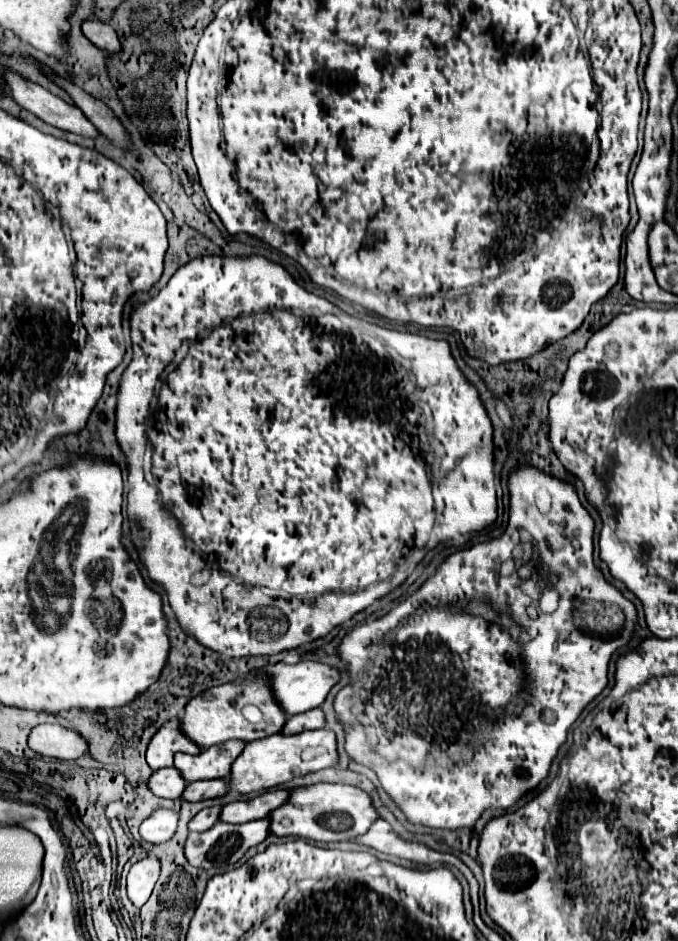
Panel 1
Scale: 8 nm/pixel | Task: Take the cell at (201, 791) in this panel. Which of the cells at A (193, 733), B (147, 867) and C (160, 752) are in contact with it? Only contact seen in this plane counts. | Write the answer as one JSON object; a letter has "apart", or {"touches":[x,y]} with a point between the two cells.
{"A":"apart","B":"apart","C":"apart"}

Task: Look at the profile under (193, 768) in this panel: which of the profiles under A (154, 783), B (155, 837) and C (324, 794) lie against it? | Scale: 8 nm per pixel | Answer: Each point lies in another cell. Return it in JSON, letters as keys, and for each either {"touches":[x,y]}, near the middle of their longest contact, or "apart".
{"A":{"touches":[179,775]},"B":"apart","C":"apart"}

